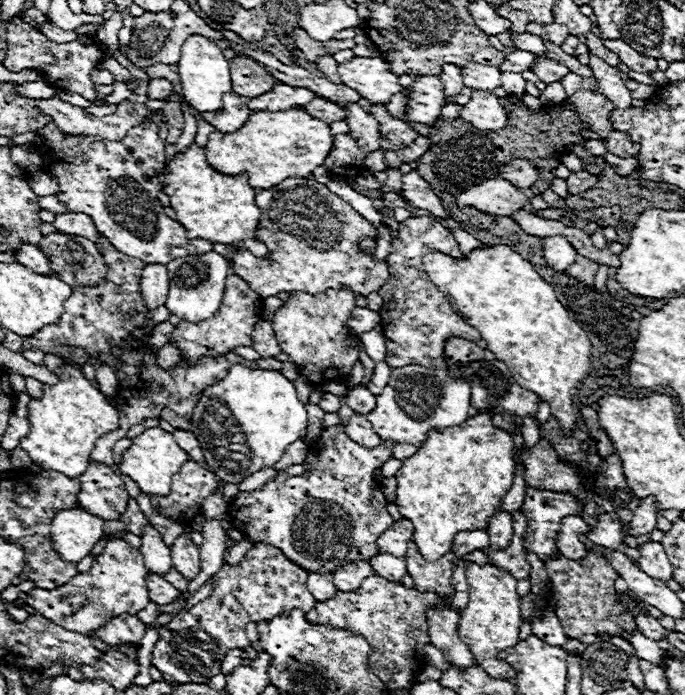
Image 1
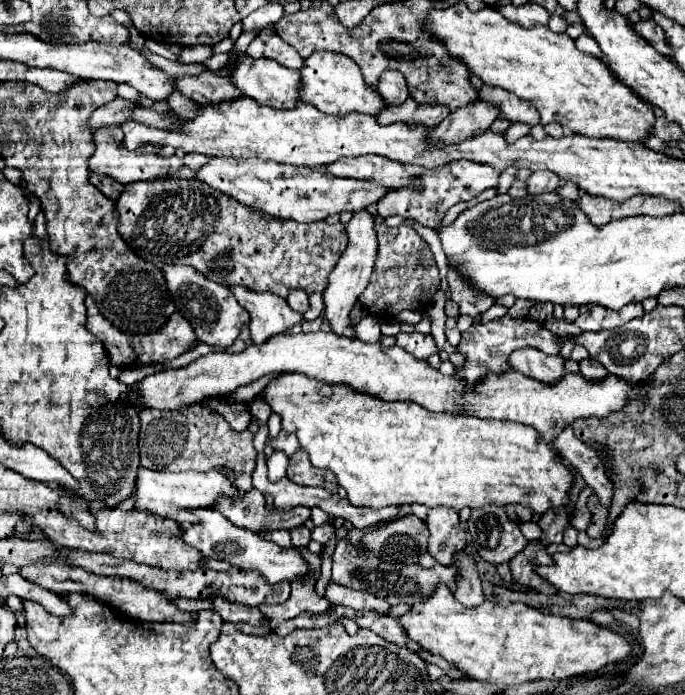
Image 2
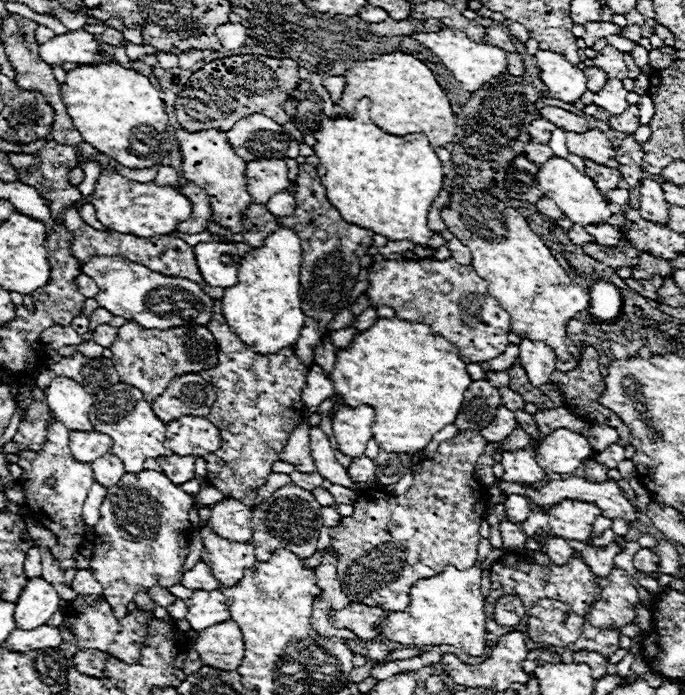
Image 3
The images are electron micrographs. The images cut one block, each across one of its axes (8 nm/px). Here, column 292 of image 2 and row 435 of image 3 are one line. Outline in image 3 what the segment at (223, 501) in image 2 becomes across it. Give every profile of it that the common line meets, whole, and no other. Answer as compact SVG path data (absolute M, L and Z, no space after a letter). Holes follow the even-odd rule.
M518 426L518 428L514 428L512 434L504 440L504 446L506 446L508 450L524 450L524 448L528 448L528 442L530 442L530 436Z

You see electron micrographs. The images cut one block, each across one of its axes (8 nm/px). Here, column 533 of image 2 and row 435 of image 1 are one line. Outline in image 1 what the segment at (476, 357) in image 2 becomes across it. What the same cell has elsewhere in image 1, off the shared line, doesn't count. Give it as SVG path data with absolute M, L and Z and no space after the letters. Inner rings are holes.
M330 426L312 445L312 454L320 458L306 462L302 476L280 474L258 490L240 492L236 502L230 502L228 514L234 526L250 540L280 548L294 564L306 568L306 572L334 572L352 560L370 560L378 554L376 540L380 532L394 522L384 502L374 494L378 488L374 470L392 458L392 446L392 442L382 442L376 448L364 448L348 438L344 426Z

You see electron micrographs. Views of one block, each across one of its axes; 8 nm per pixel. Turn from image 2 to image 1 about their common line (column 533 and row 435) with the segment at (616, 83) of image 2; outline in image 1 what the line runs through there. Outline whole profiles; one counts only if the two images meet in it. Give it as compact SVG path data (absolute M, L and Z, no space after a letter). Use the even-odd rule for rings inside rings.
M66 362L58 366L54 374L58 382L52 386L42 384L42 398L32 398L28 404L30 434L20 440L20 448L24 448L44 470L56 470L74 478L88 468L96 440L118 428L118 410L92 386L80 366Z

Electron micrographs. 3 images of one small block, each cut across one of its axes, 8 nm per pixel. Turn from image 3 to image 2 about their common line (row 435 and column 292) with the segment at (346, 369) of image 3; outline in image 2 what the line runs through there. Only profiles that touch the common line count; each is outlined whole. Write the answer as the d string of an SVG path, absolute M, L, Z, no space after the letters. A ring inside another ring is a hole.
M280 374L278 378L272 378L270 384L266 384L266 388L262 390L262 398L272 408L272 412L282 418L282 430L286 434L296 434L300 446L310 456L310 462L316 468L328 468L336 474L338 484L348 492L350 504L366 506L366 508L374 508L374 510L384 508L384 506L402 506L402 504L424 504L428 508L448 506L448 508L462 510L464 506L480 508L486 504L506 506L506 504L520 502L524 506L530 506L538 514L544 514L548 508L558 508L558 506L568 506L574 510L574 506L568 500L568 492L572 488L572 474L570 474L568 466L564 466L560 462L560 458L556 458L556 452L552 450L552 446L544 444L544 440L536 440L536 430L532 426L504 424L502 420L484 420L484 418L476 418L476 416L448 416L448 412L430 412L426 408L420 408L418 404L376 400L376 398L364 396L360 392L352 392L350 388L324 388L324 384L316 384L316 380L308 380L308 376L304 376L304 374Z

